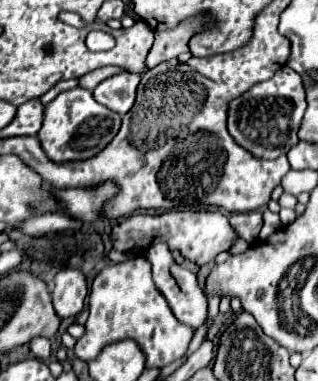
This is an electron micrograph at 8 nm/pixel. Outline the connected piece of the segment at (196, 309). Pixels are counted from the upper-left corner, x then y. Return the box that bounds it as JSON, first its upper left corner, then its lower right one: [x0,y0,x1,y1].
[147,242,207,330]

